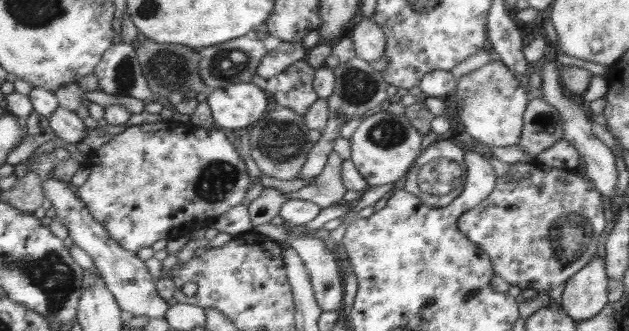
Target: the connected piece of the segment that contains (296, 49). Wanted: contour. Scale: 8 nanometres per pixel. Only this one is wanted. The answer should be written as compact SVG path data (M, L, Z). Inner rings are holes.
M268 36L263 43L266 47L266 55L260 60L256 73L265 80L272 76L277 76L289 65L307 57L308 48L304 46L302 40L285 42Z

